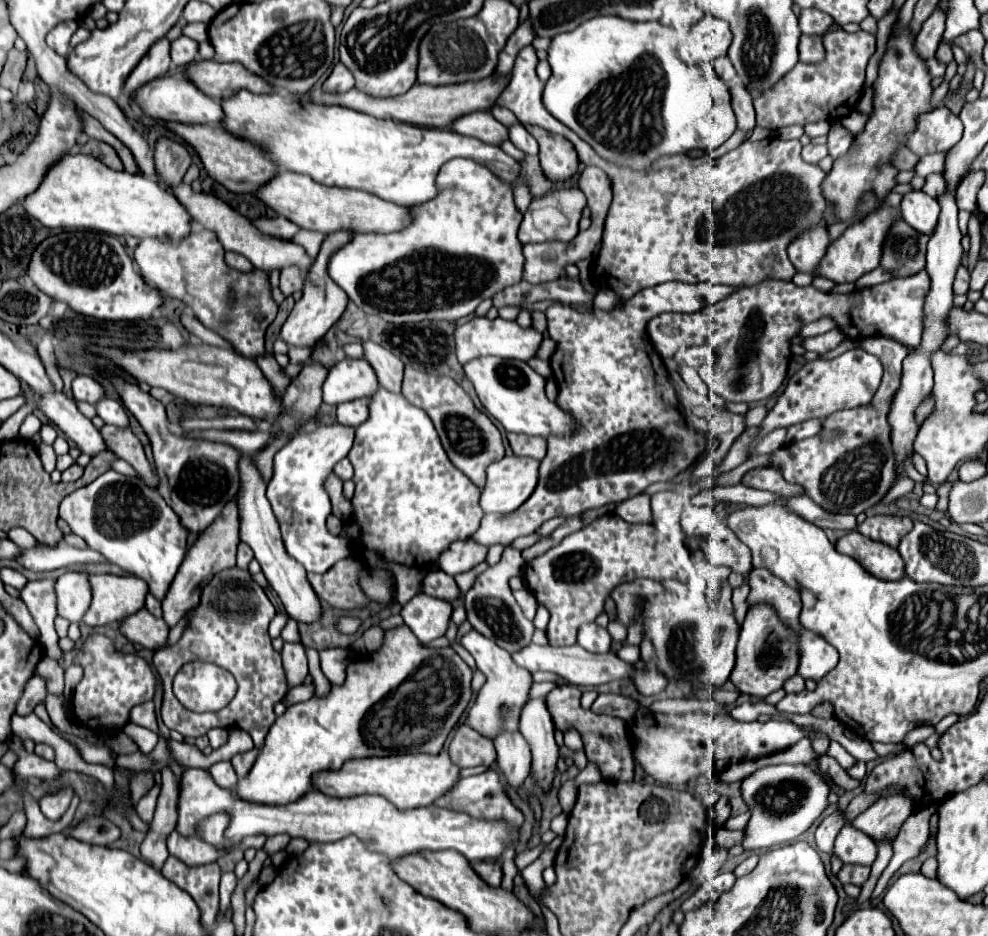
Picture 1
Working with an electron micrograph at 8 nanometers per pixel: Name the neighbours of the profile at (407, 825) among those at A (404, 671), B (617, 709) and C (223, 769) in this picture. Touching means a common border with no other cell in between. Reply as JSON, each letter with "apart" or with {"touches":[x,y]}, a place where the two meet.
{"A":{"touches":[269,803]},"B":"apart","C":{"touches":[216,782]}}

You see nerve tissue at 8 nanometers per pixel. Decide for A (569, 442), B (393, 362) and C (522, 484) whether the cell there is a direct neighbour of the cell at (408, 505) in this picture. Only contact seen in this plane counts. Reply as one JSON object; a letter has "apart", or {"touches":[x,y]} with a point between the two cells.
{"A":{"touches":[478,526]},"B":{"touches":[390,391]},"C":{"touches":[479,502]}}

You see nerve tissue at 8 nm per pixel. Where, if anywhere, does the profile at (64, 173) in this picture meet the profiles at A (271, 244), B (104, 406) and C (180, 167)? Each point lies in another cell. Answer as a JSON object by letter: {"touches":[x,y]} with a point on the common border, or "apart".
{"A":{"touches":[181,202]},"B":"apart","C":{"touches":[162,185]}}

